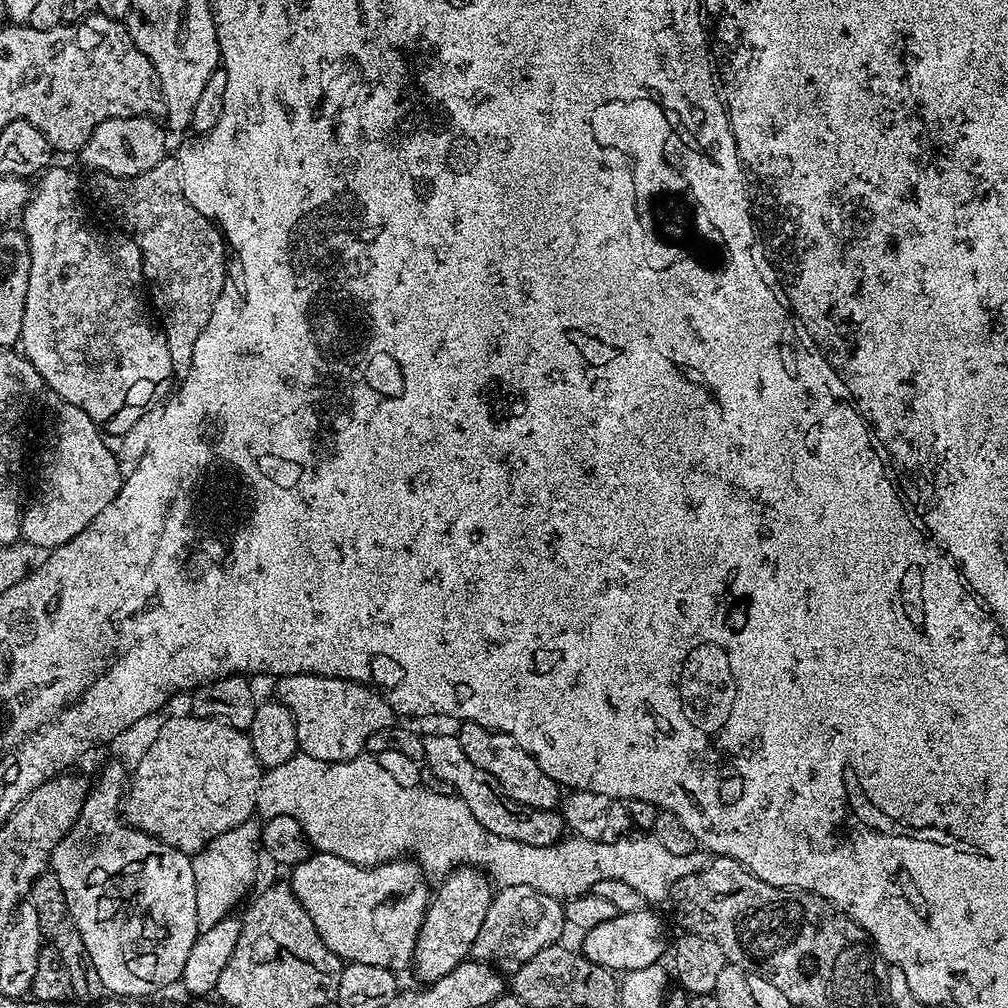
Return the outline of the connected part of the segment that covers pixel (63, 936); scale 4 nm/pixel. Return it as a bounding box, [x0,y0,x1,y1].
[30,870,105,1002]

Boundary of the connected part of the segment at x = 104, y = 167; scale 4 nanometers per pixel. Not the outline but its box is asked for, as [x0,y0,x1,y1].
[78,116,166,176]

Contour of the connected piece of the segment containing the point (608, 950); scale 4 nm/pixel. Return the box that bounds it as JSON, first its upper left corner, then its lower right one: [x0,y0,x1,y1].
[582,908,667,972]

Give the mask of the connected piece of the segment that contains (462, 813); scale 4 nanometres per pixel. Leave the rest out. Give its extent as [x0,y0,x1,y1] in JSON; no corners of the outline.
[256,754,710,902]

